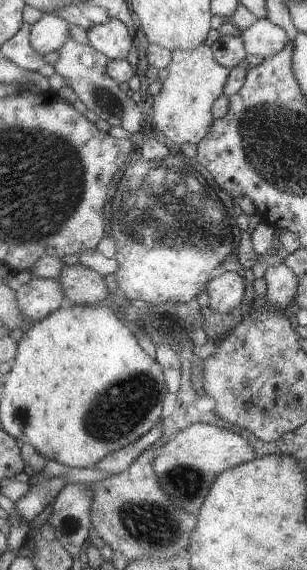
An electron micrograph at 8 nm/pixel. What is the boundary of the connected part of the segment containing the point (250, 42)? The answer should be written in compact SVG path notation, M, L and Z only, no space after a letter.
M267 18L257 19L240 34L246 56L271 57L283 49L288 41L285 31L272 25Z

